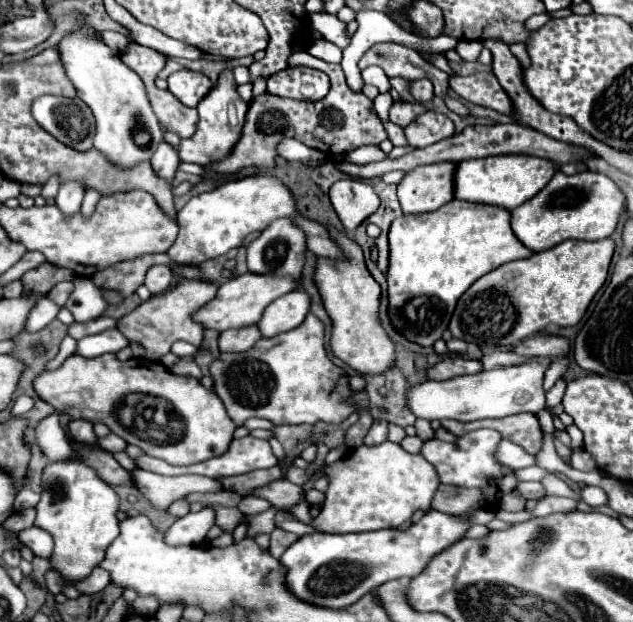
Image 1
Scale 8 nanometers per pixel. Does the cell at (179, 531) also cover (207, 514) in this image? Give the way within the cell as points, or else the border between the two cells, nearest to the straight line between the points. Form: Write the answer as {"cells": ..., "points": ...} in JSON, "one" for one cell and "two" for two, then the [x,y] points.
{"cells":"one","points":[[183,535]]}

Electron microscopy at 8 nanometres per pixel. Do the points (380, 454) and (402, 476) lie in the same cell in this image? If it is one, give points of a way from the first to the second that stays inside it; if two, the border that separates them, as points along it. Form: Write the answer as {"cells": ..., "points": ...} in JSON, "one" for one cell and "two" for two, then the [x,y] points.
{"cells":"one","points":[[400,478]]}

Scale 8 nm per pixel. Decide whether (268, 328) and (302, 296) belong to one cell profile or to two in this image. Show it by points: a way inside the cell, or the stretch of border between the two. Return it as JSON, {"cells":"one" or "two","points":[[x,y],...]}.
{"cells":"one","points":[[294,312]]}

